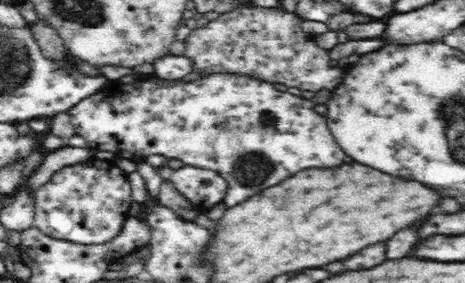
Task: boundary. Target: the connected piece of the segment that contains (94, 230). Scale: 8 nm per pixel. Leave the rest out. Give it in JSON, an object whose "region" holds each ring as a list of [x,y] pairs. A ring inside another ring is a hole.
{"region":[[[95,155],[77,166],[59,169],[34,193],[34,227],[51,238],[77,245],[102,244],[115,238],[129,218],[131,202],[134,202],[127,175]]]}

